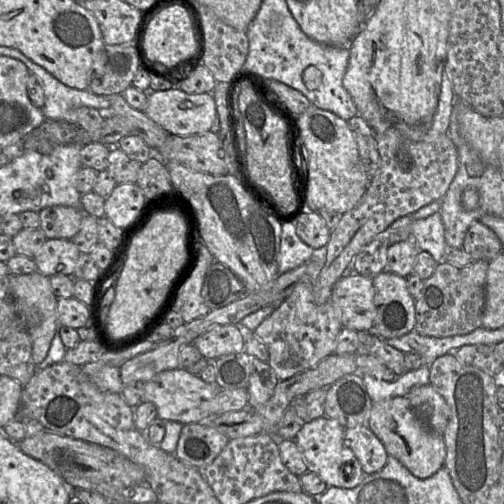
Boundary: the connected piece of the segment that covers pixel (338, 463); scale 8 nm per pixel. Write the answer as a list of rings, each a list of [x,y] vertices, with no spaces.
[[[322,416],[305,422],[296,434],[295,442],[309,472],[313,472],[328,487],[353,489],[364,479],[364,471],[352,450],[345,444],[345,428],[338,421]]]

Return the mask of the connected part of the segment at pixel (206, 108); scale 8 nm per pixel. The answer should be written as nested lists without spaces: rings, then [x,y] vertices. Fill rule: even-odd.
[[[172,88],[149,92],[144,113],[169,134],[190,136],[210,131],[216,118],[216,105],[212,93],[188,94]]]

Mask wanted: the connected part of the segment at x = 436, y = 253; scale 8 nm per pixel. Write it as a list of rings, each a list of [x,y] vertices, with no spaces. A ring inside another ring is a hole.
[[[440,212],[418,220],[411,215],[403,216],[390,225],[391,230],[400,228],[409,228],[412,241],[420,250],[430,253],[437,263],[444,262],[448,247]]]

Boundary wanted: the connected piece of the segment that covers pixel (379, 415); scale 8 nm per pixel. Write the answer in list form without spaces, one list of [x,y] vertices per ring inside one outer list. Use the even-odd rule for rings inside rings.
[[[405,396],[373,403],[366,425],[381,441],[387,454],[399,460],[415,477],[429,478],[444,467],[446,446],[443,435],[426,426]]]

